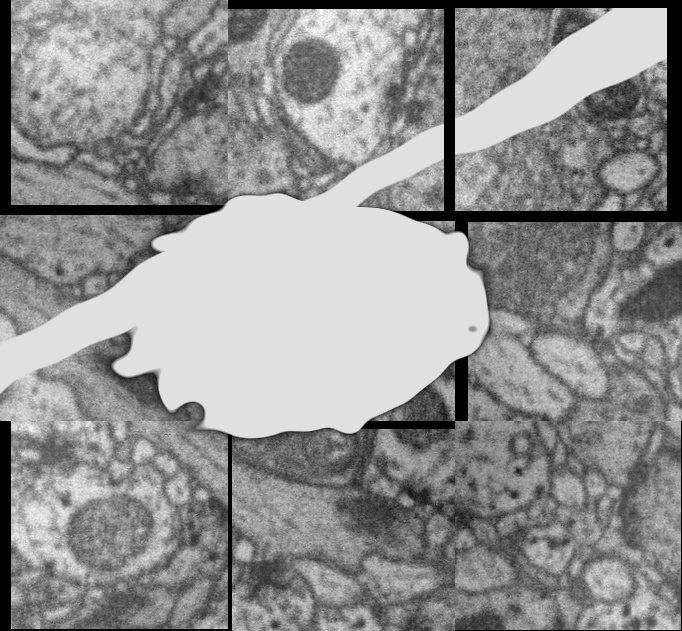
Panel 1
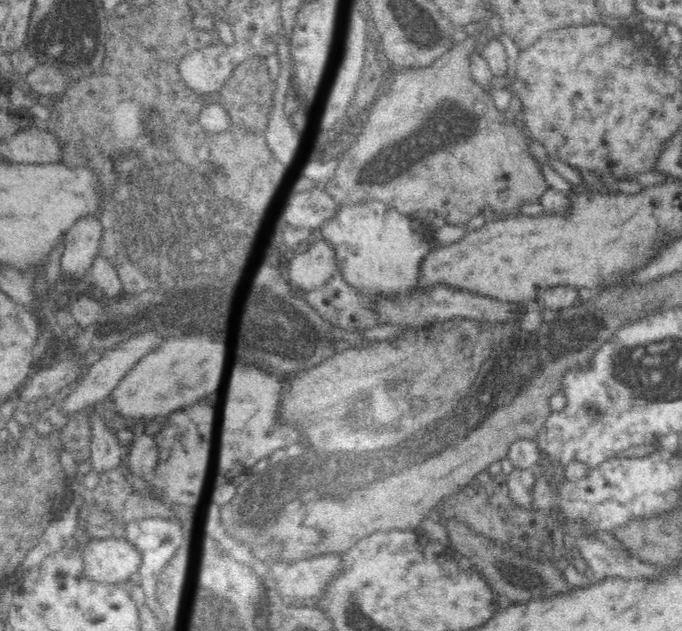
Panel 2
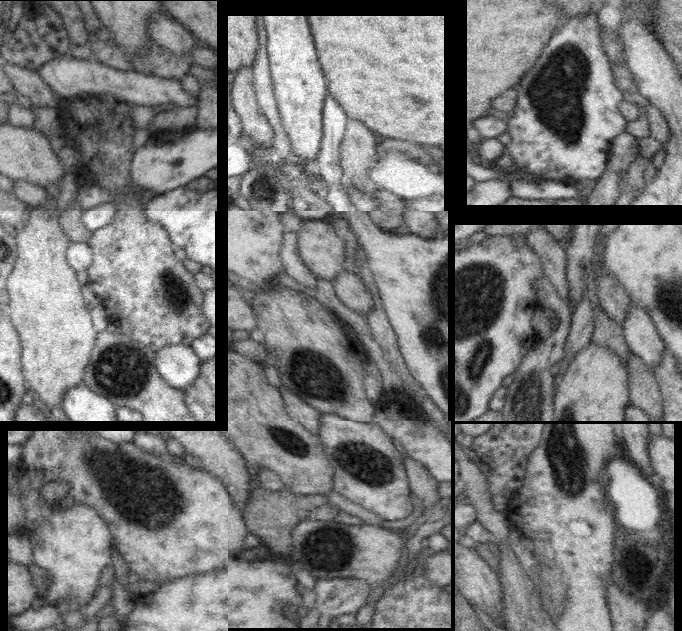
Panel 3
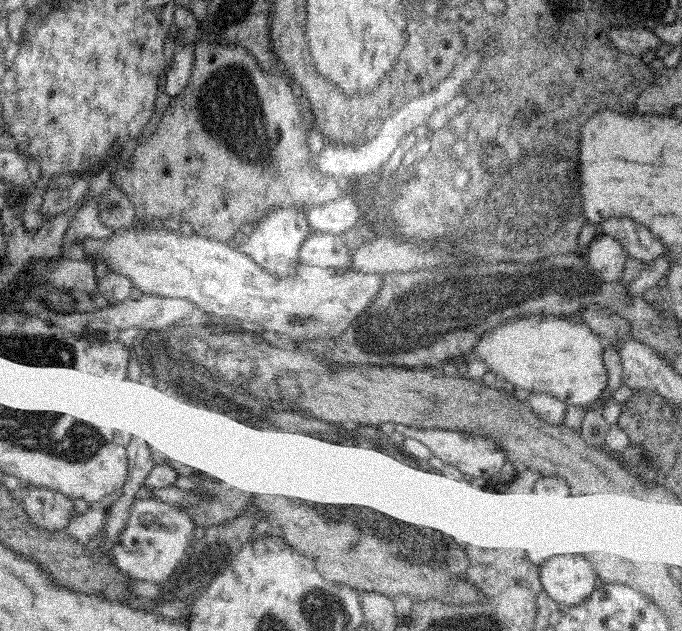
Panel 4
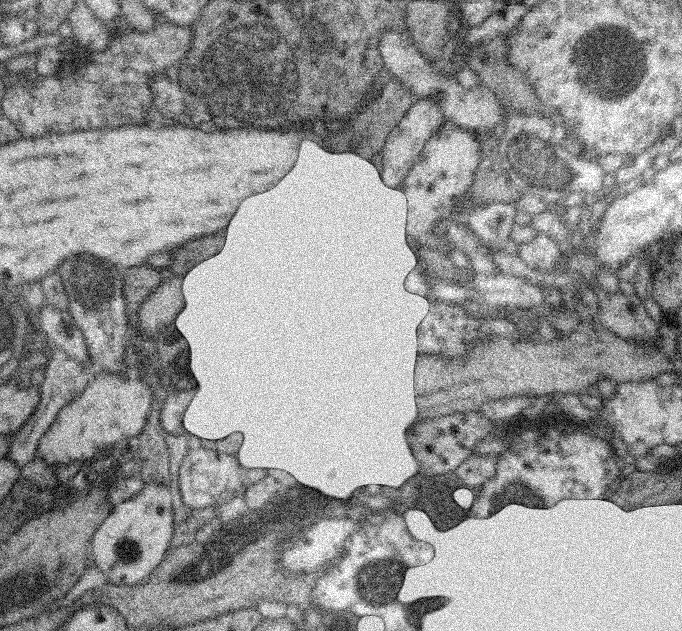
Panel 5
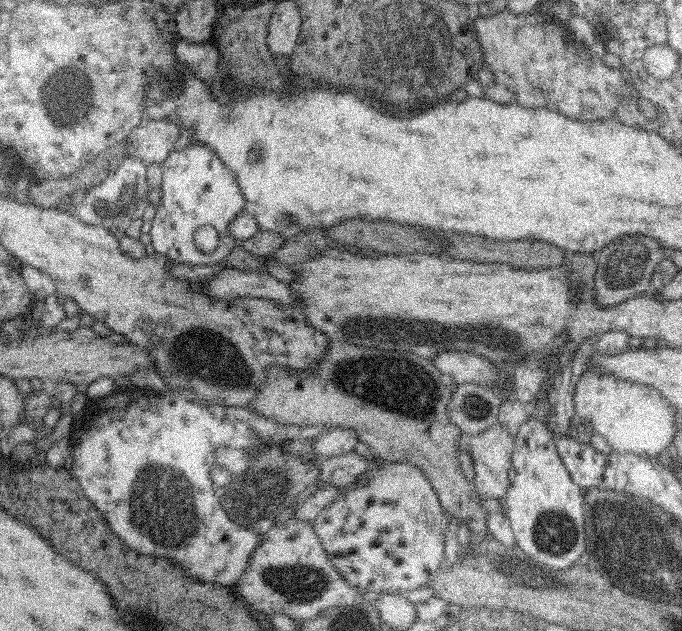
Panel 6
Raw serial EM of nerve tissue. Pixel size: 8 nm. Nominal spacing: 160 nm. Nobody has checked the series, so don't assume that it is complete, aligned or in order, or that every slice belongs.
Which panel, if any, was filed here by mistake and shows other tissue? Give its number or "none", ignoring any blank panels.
3

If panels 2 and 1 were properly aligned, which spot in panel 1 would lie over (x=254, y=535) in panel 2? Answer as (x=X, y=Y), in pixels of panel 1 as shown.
(x=419, y=566)

